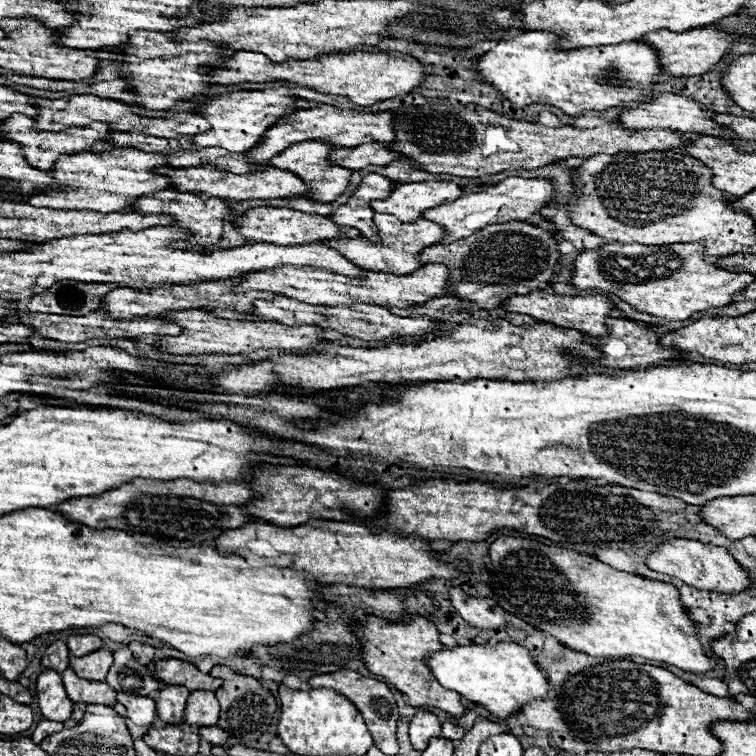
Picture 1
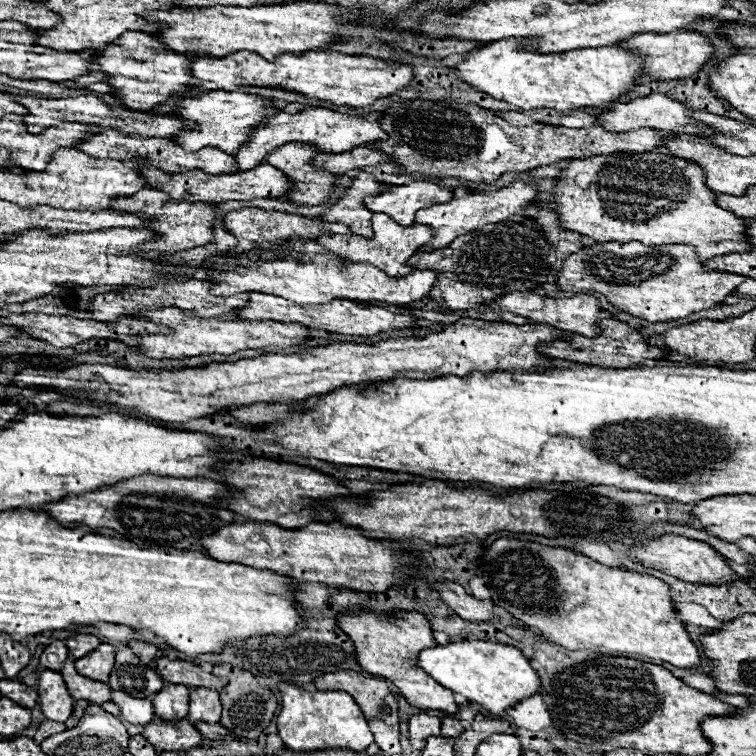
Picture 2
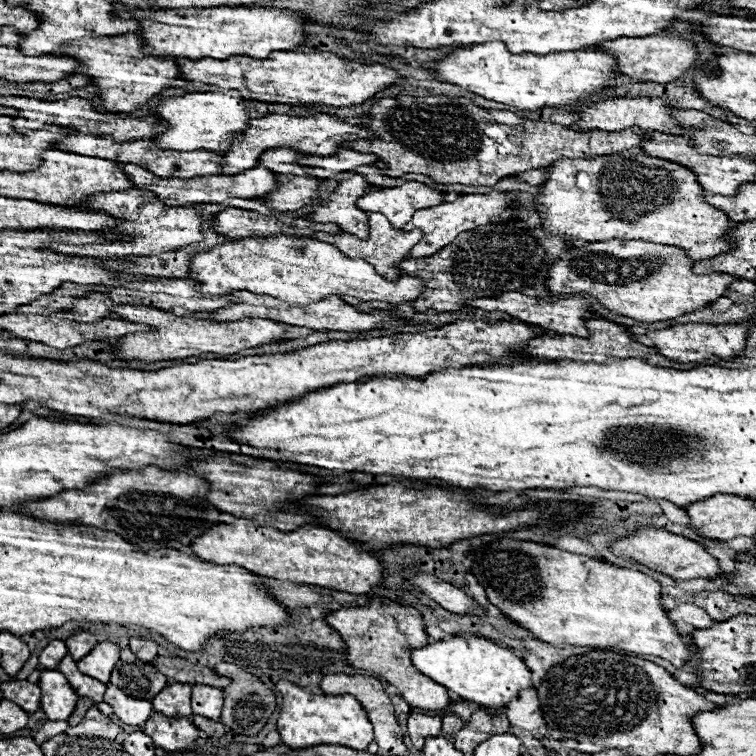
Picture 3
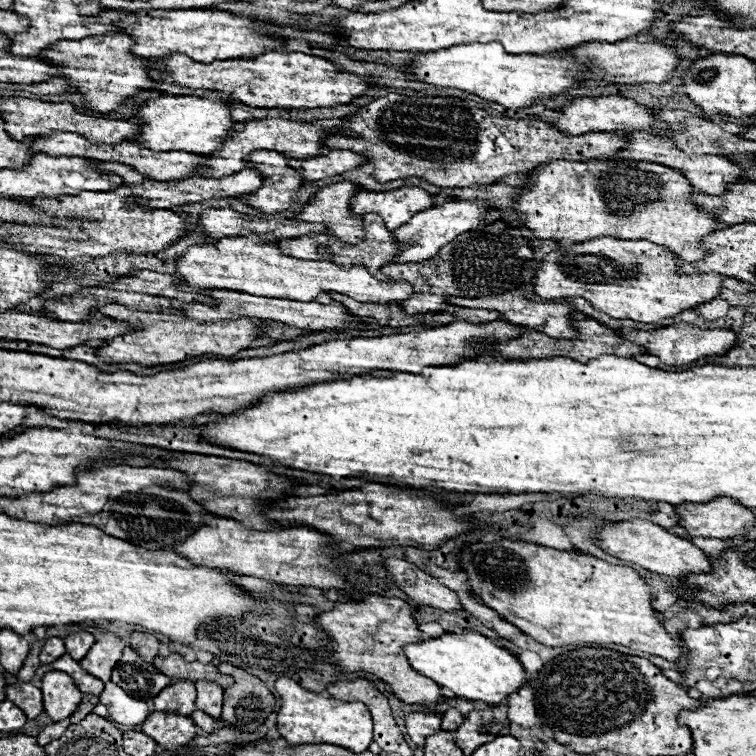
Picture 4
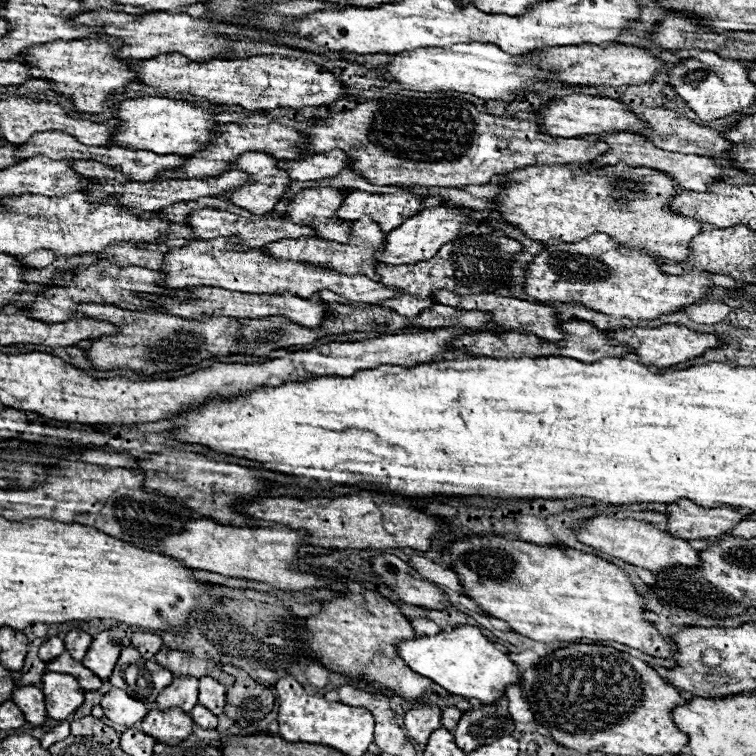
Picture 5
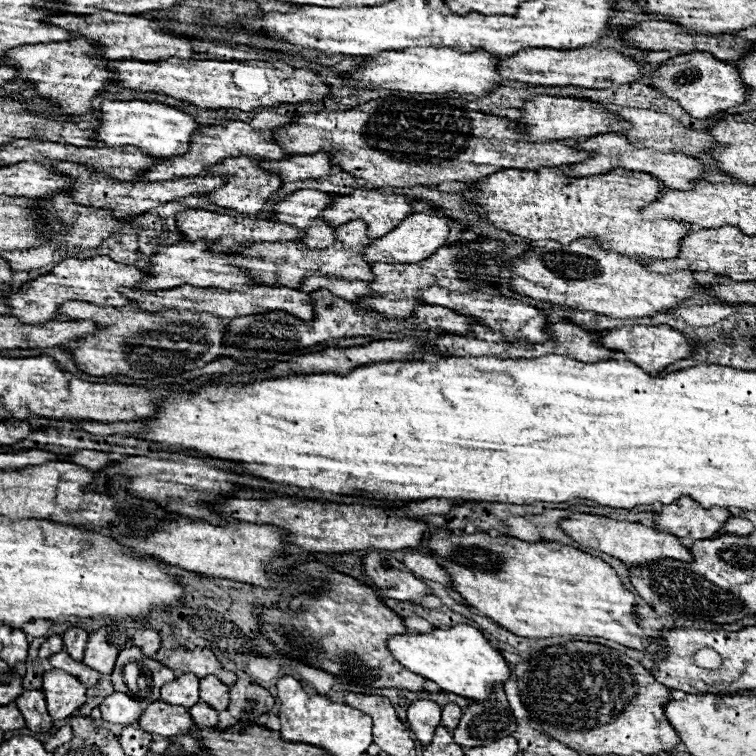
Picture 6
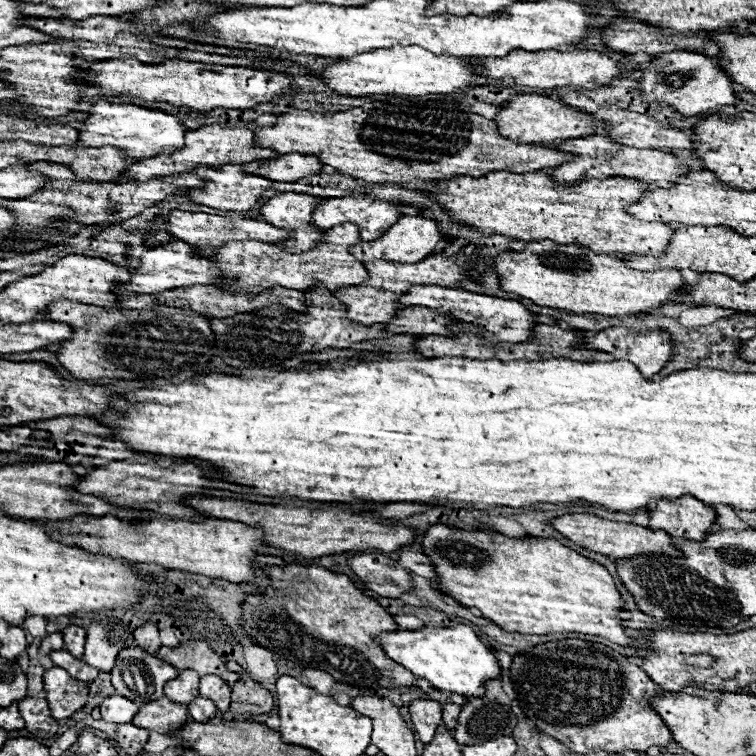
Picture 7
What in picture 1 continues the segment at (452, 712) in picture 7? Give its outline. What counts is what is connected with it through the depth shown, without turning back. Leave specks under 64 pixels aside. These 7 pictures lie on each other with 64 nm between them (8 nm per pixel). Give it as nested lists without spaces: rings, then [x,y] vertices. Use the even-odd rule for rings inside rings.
[[[444,722],[442,724],[442,738],[450,738],[450,740],[460,740],[464,736],[464,730],[452,722]]]

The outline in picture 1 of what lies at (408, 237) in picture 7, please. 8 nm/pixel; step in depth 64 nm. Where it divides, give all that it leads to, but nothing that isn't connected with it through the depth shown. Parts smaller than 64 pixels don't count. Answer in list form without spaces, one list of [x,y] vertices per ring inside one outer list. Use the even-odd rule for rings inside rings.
[[[512,176],[502,180],[498,186],[486,188],[484,192],[472,192],[468,196],[462,196],[454,200],[454,204],[442,204],[442,206],[430,208],[422,212],[422,218],[442,224],[446,232],[446,240],[440,240],[440,244],[452,244],[454,240],[462,240],[490,224],[504,224],[510,220],[526,222],[530,216],[534,216],[536,210],[548,206],[548,202],[552,200],[552,194],[554,194],[554,184],[548,180],[540,180],[540,178],[528,180],[528,178]]]

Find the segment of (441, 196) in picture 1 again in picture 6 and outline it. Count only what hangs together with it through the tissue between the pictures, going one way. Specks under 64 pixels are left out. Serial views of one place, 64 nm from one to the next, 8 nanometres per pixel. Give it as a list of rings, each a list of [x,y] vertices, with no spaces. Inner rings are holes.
[[[356,190],[350,196],[338,196],[334,200],[334,204],[330,204],[330,208],[324,208],[322,220],[326,220],[326,224],[334,224],[334,226],[340,226],[340,224],[346,224],[352,220],[364,220],[368,226],[366,234],[374,240],[374,238],[382,238],[394,226],[398,226],[402,218],[410,216],[412,214],[410,204],[412,202],[400,194],[388,194],[386,196],[386,194],[378,194],[378,192],[368,192],[368,190]]]

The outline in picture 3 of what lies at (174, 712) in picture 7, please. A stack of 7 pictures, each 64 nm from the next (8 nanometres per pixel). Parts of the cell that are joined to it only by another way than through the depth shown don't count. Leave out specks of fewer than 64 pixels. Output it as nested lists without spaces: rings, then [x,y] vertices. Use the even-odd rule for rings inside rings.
[[[158,712],[146,720],[142,732],[164,750],[182,750],[198,738],[198,728],[188,718],[170,720],[170,716],[158,716]]]

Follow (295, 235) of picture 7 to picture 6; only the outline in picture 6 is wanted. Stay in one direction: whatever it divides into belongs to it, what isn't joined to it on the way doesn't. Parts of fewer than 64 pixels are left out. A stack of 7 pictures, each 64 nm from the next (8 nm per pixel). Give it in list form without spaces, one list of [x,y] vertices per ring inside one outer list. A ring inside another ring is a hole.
[[[298,190],[274,204],[270,210],[272,220],[302,230],[304,238],[300,238],[300,242],[306,244],[306,248],[326,248],[336,240],[334,228],[324,224],[318,216],[328,204],[332,204],[332,200],[332,194],[318,190]]]

